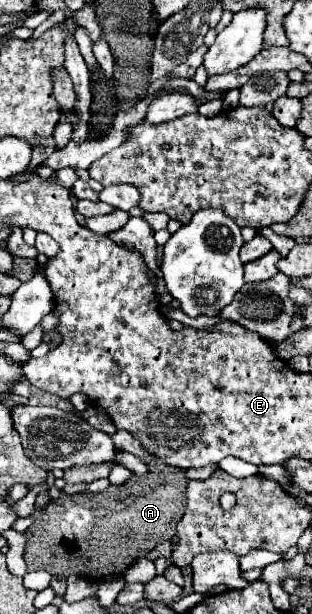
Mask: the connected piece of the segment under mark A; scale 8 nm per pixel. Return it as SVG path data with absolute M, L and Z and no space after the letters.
M155 459L149 461L149 469L149 475L133 475L125 485L109 485L103 493L61 495L45 511L33 511L31 535L23 555L27 571L45 569L51 575L79 575L101 581L107 575L121 575L141 555L173 539L175 525L185 509L185 471Z

